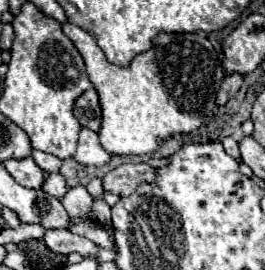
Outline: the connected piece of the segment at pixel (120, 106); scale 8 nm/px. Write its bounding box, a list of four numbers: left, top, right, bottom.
[62,22,224,156]

